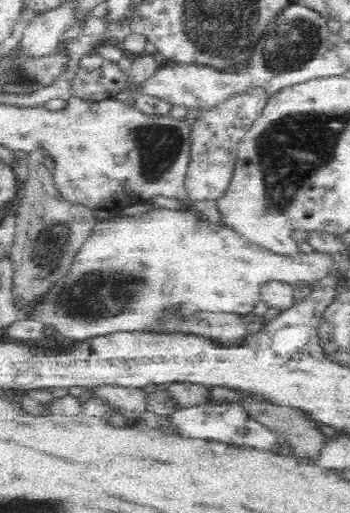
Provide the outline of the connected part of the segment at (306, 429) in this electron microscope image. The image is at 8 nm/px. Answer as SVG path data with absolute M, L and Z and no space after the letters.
M245 395L239 401L239 406L246 411L248 417L283 437L287 447L291 447L303 463L315 457L321 449L322 442L326 440L318 425L310 421L300 409L274 405L256 395Z

